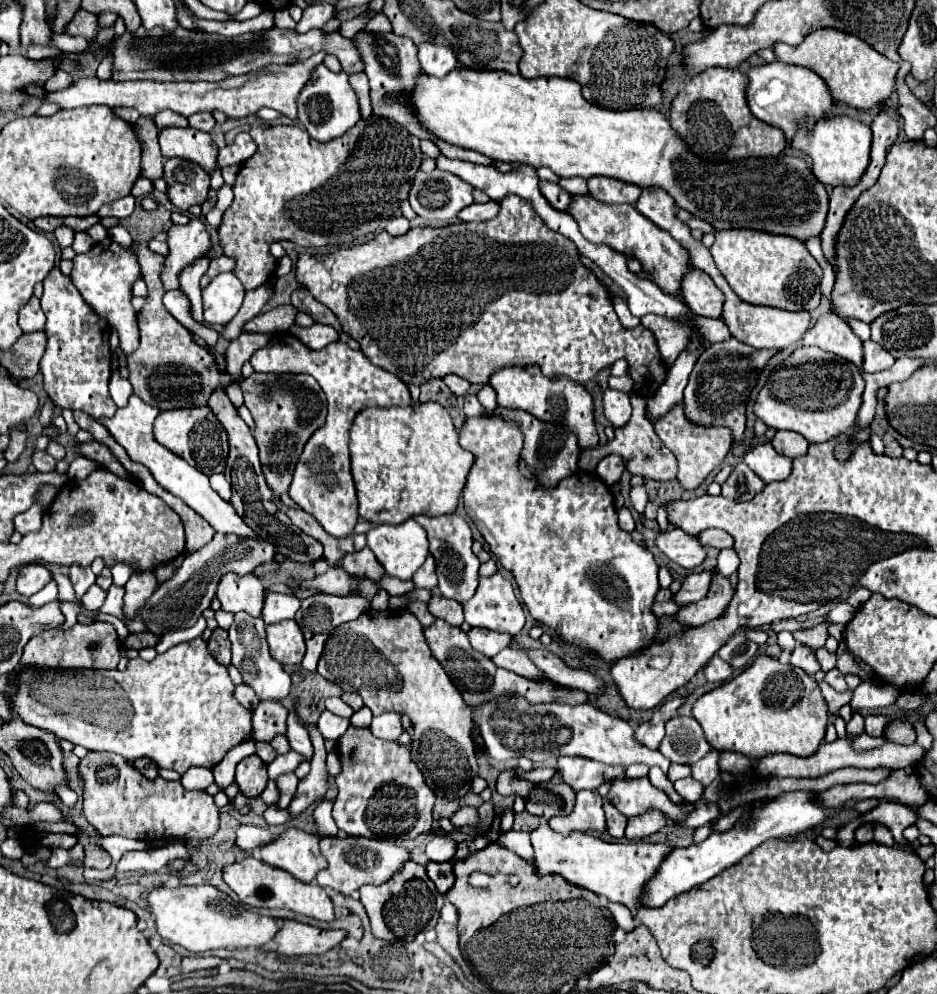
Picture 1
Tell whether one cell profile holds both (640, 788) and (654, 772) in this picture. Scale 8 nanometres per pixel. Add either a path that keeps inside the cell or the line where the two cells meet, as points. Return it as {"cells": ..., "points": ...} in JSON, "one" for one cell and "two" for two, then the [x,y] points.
{"cells":"two","points":[[647,776],[650,783],[654,787],[662,789],[671,799],[672,803],[679,805],[686,802]]}

